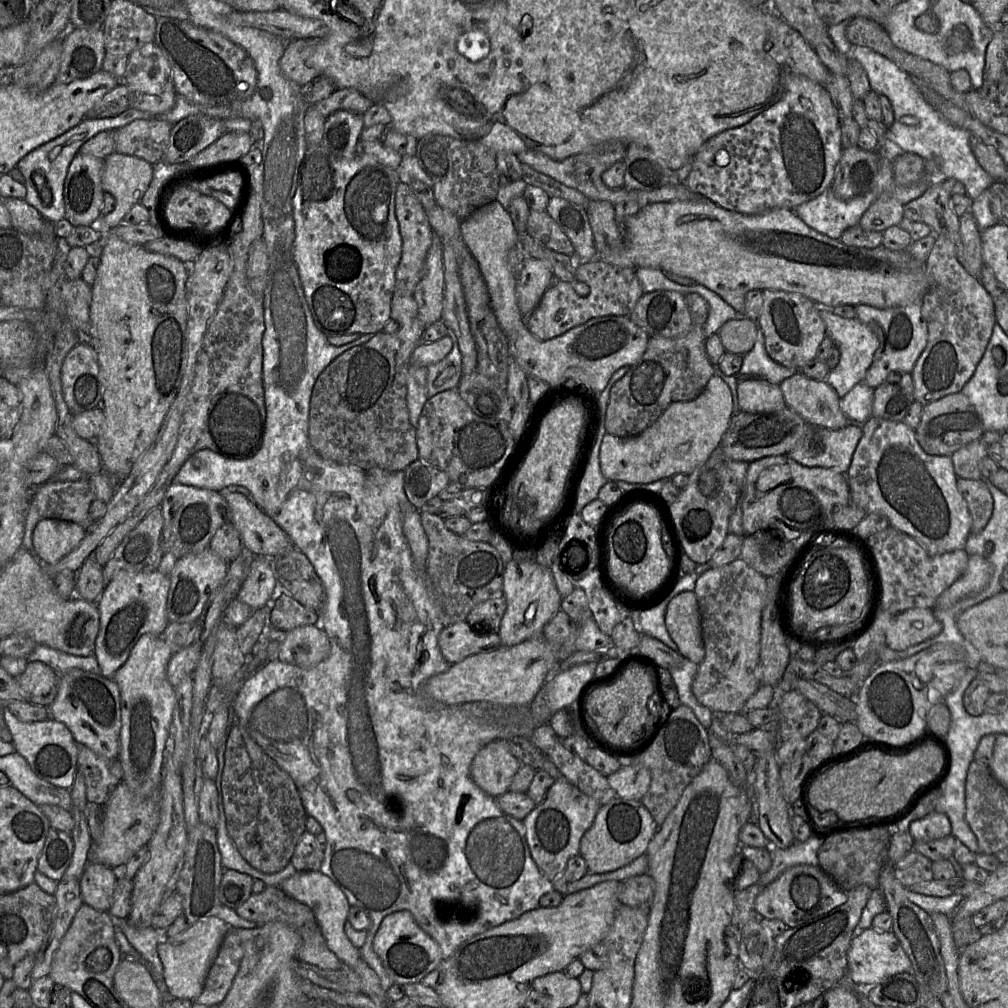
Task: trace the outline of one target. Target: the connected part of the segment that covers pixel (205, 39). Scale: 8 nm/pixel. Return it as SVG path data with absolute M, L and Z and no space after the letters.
M159 16L156 17L153 43L161 50L169 63L177 94L191 103L203 106L241 104L255 91L257 71L252 58L245 49L221 33L197 27L187 20Z

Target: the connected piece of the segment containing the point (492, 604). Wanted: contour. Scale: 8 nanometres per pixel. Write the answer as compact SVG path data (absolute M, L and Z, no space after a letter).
M497 595L476 605L467 615L466 622L479 635L499 633L507 604L504 595Z

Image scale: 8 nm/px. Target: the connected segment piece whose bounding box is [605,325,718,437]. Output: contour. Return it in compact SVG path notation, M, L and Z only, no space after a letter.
M694 325L684 336L651 336L641 359L612 387L606 410L606 432L618 437L635 437L654 423L674 402L696 399L710 378L717 373L705 351L702 326Z

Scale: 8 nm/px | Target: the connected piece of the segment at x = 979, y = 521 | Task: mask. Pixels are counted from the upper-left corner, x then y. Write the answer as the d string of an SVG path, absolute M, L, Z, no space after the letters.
M957 479L957 488L965 501L972 519L971 533L980 533L993 512L993 497L986 480Z

